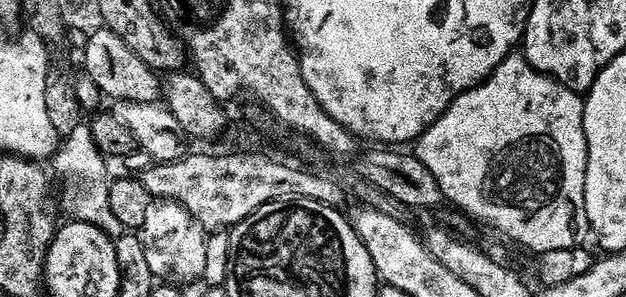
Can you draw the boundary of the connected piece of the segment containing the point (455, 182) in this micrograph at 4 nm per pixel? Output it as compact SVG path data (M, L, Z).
M510 54L505 60L498 62L498 66L483 84L475 84L473 88L466 89L450 102L448 109L422 135L416 137L414 151L416 157L426 166L426 170L430 170L430 174L434 174L444 195L444 200L453 209L459 209L481 225L484 223L489 224L492 228L497 228L502 234L501 237L507 238L506 236L509 236L514 243L529 248L532 254L558 250L559 248L571 248L577 243L576 232L572 229L572 219L578 216L578 206L583 205L584 202L584 171L588 155L586 154L586 138L582 126L583 117L584 96L581 93L562 86L562 82L558 82L552 76L539 72L537 68L530 66L530 62L523 54Z

